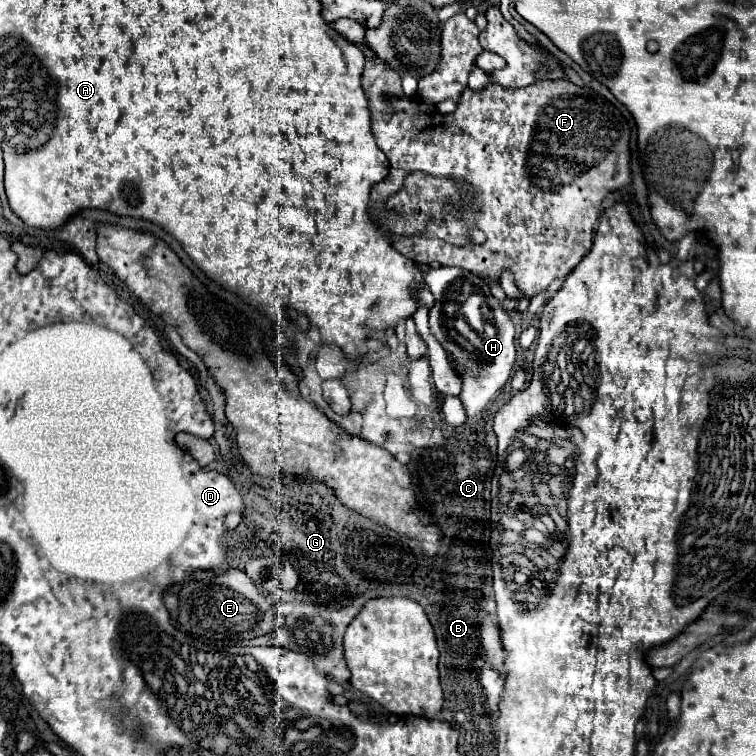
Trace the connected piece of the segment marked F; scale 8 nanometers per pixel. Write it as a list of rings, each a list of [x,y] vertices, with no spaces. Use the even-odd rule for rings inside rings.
[[[385,67],[385,71],[369,85],[367,99],[375,141],[387,155],[391,167],[385,181],[379,181],[379,185],[373,185],[371,189],[371,219],[399,253],[419,265],[431,265],[435,261],[441,265],[455,265],[495,283],[499,283],[501,273],[509,269],[521,291],[527,297],[533,297],[545,291],[555,279],[565,277],[589,253],[593,245],[593,229],[601,213],[601,201],[607,193],[631,183],[631,127],[627,119],[605,97],[587,85],[577,87],[567,77],[535,81],[535,85],[527,85],[527,89],[503,89],[501,85],[491,85],[489,77],[485,89],[473,91],[467,87],[463,91],[455,113],[441,115],[439,111],[418,111],[420,101],[417,105],[415,97],[403,95],[399,73]],[[417,169],[457,177],[477,187],[477,203],[481,209],[477,227],[487,235],[485,243],[459,247],[447,245],[437,237],[397,235],[387,229],[381,215],[389,213],[393,219],[403,217],[403,213],[387,209],[387,201],[403,187],[405,177]]]

